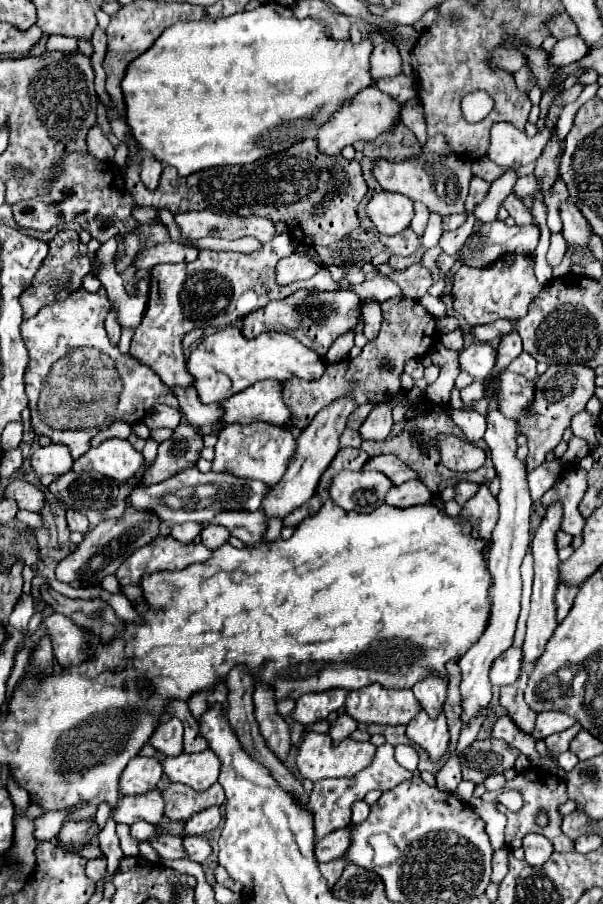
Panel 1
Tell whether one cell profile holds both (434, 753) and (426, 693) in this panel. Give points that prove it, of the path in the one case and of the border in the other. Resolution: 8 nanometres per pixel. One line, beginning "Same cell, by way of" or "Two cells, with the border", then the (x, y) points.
Two cells, with the border (421, 709), (424, 709), (432, 718), (437, 718), (437, 715), (441, 711), (443, 711)

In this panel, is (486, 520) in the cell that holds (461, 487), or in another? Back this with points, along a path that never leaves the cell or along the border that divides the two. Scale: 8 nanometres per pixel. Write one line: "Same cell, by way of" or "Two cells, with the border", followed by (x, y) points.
Two cells, with the border (462, 506), (463, 503), (466, 503), (468, 500), (471, 500), (478, 493), (479, 485)

